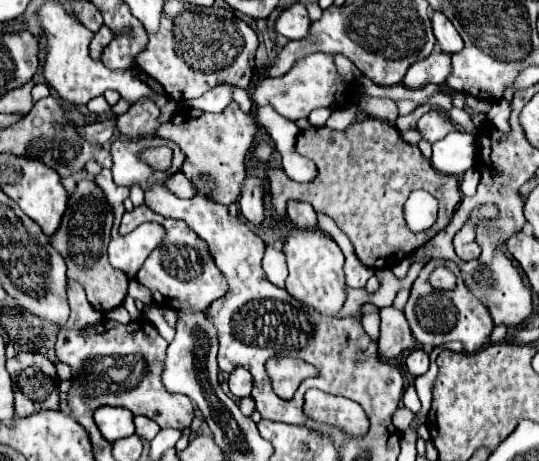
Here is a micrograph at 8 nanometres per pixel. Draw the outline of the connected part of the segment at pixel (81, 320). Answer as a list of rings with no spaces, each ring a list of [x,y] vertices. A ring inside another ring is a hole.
[[[68,280],[66,288],[68,288],[66,294],[68,294],[68,304],[70,304],[70,318],[64,324],[52,324],[52,326],[56,330],[62,330],[62,328],[86,330],[90,326],[100,324],[100,314],[94,308],[90,308],[84,288],[74,280]]]

